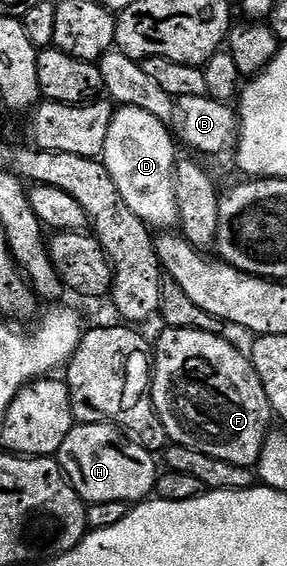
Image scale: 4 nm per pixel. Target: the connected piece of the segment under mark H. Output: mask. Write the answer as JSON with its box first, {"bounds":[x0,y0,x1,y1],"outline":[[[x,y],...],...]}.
{"bounds":[56,423,160,502],"outline":[[[75,423],[74,429],[64,438],[56,457],[62,472],[66,475],[83,501],[96,502],[142,502],[155,491],[160,475],[160,464],[156,461],[155,453],[144,450],[135,440],[130,439],[120,428],[112,424],[80,424]]]}

